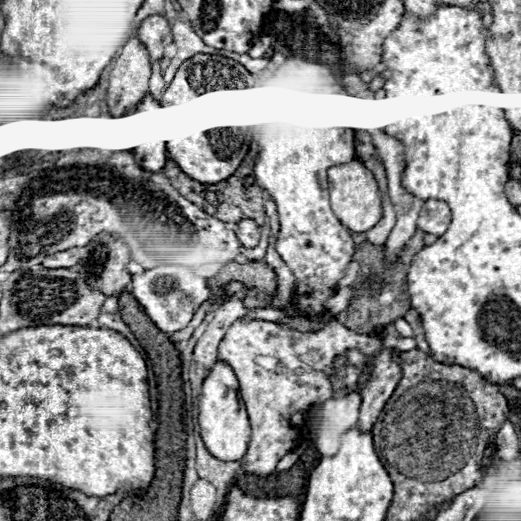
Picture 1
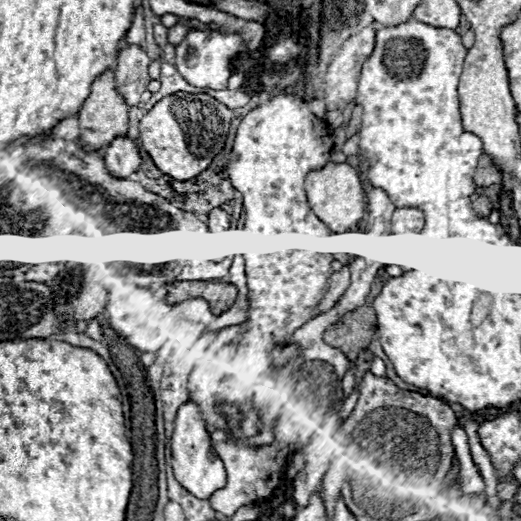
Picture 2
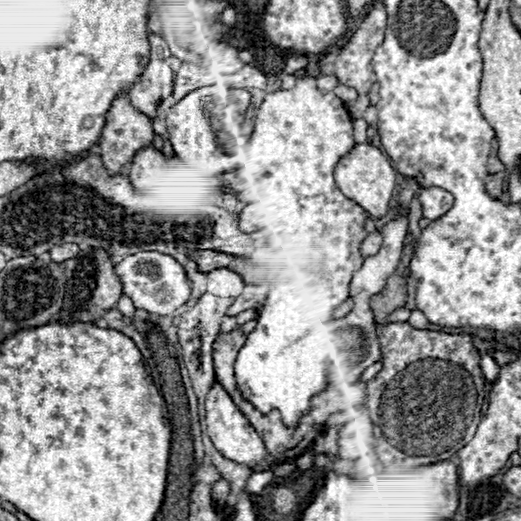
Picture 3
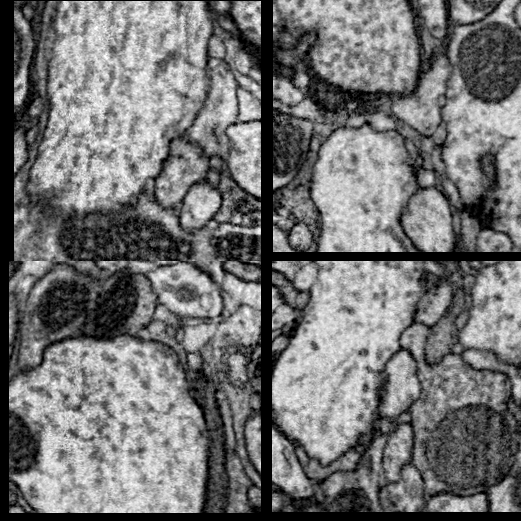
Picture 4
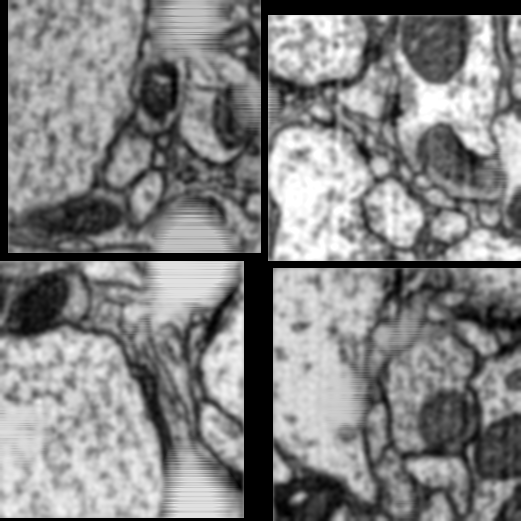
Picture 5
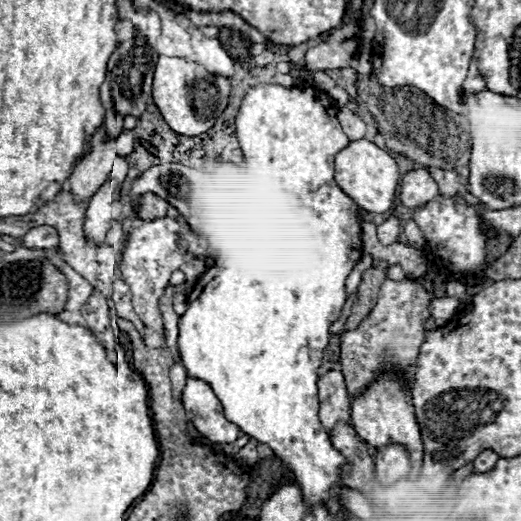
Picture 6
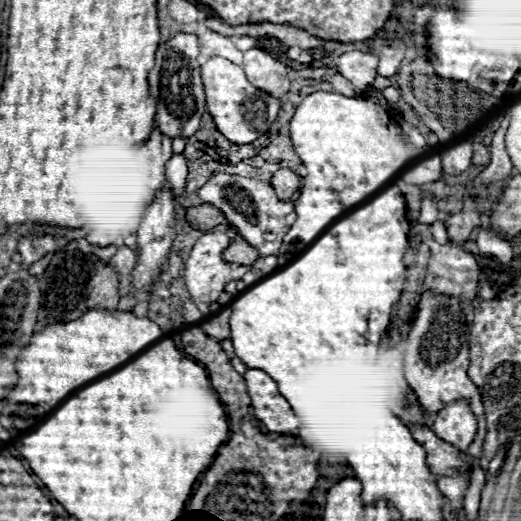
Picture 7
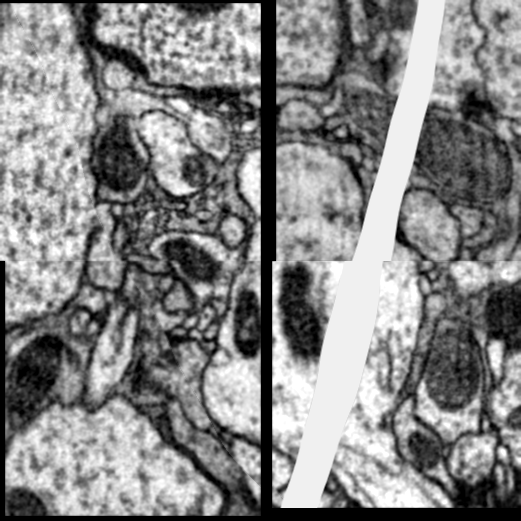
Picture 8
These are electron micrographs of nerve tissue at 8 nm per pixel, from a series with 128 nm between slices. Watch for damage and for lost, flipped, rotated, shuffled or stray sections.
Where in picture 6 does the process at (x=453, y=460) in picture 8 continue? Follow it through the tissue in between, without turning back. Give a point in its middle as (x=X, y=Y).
(x=392, y=462)

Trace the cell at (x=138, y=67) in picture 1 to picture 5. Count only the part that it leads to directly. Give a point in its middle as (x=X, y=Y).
(x=131, y=153)

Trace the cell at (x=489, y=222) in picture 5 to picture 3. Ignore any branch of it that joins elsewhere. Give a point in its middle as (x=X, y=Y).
(x=495, y=184)

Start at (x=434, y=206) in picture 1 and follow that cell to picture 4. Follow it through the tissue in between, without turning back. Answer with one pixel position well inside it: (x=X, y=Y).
(x=493, y=247)

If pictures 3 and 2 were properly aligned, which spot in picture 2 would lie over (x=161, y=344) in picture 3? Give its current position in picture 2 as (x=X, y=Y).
(x=135, y=377)

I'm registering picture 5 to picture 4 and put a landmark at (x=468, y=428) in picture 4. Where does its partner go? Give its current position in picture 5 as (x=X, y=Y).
(x=441, y=401)

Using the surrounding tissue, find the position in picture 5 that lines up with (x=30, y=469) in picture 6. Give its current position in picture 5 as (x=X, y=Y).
(x=56, y=485)

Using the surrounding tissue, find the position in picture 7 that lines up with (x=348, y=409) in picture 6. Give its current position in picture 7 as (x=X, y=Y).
(x=404, y=386)

